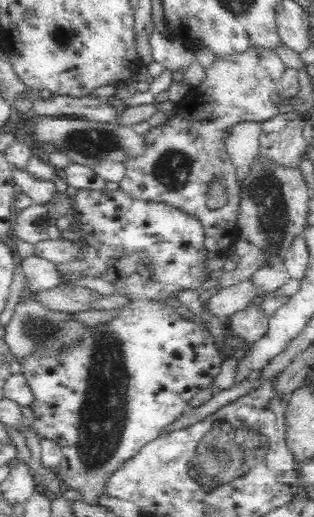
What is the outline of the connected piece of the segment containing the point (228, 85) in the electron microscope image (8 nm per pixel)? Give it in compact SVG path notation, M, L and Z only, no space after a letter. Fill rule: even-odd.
M257 45L242 53L215 56L213 62L210 68L205 69L206 78L194 90L196 94L188 94L182 102L177 102L182 110L169 116L166 126L152 127L140 134L140 152L131 154L123 162L125 173L118 183L119 188L130 196L164 200L193 213L202 223L204 246L212 252L228 253L238 237L241 181L237 175L238 166L226 151L225 138L229 135L229 128L238 123L263 123L279 113L272 98L286 66L274 49ZM214 174L226 181L229 197L226 205L212 210L207 207L206 192Z

